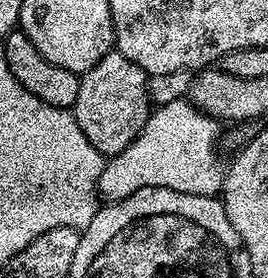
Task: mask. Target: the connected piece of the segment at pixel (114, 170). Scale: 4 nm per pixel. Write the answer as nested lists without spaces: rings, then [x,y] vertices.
[[[177,99],[173,100],[172,103],[165,104],[164,106],[155,106],[151,111],[150,116],[147,118],[145,128],[143,128],[129,144],[129,148],[125,148],[120,154],[110,155],[110,157],[104,161],[103,171],[99,177],[99,188],[97,191],[98,197],[102,199],[104,203],[120,202],[129,196],[133,196],[133,192],[137,192],[141,188],[153,188],[154,186],[157,188],[169,188],[173,192],[185,192],[186,194],[209,196],[210,198],[216,197],[216,195],[218,195],[223,189],[223,179],[225,177],[224,163],[219,163],[219,158],[215,155],[215,141],[219,138],[219,129],[221,129],[220,123],[216,121],[216,119],[211,118],[208,114],[203,114],[190,100]]]

